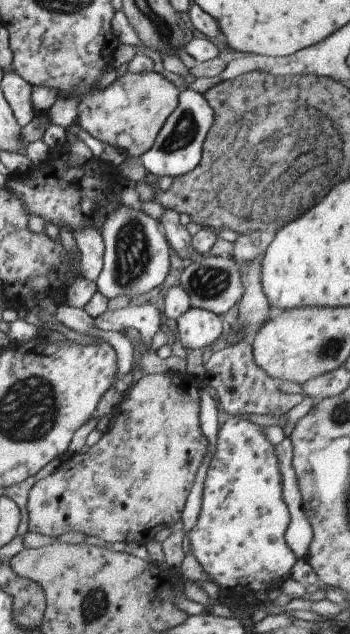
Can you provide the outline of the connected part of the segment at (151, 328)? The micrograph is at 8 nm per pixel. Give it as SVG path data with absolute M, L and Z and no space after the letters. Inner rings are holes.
M143 301L139 306L129 305L116 310L105 310L93 319L93 327L106 331L120 332L124 328L134 328L142 337L147 350L150 350L150 340L158 332L160 312L156 306Z

